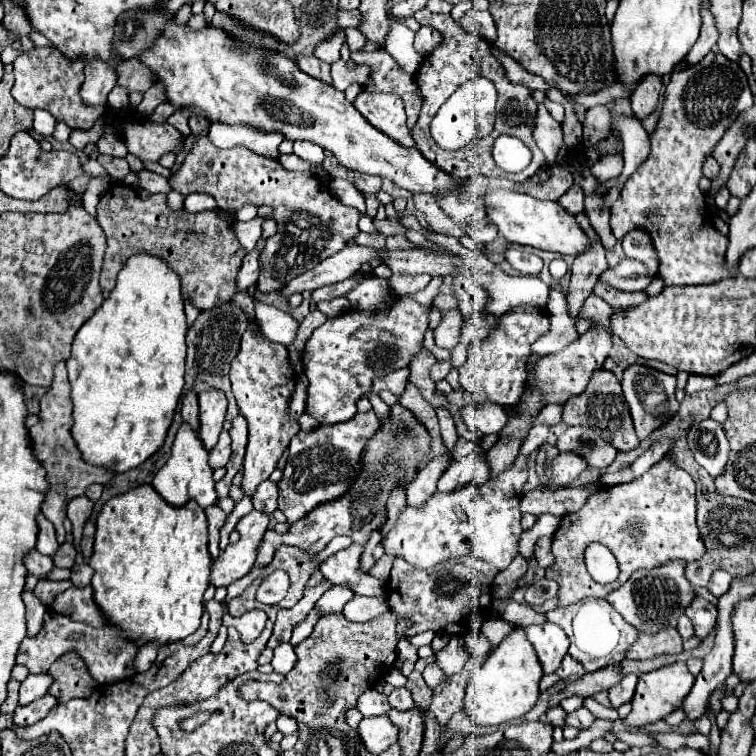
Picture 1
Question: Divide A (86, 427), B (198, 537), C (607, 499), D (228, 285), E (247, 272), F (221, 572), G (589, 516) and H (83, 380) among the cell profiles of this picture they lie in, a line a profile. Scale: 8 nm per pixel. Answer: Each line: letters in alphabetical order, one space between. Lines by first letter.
A H
B
C G
D
E
F

